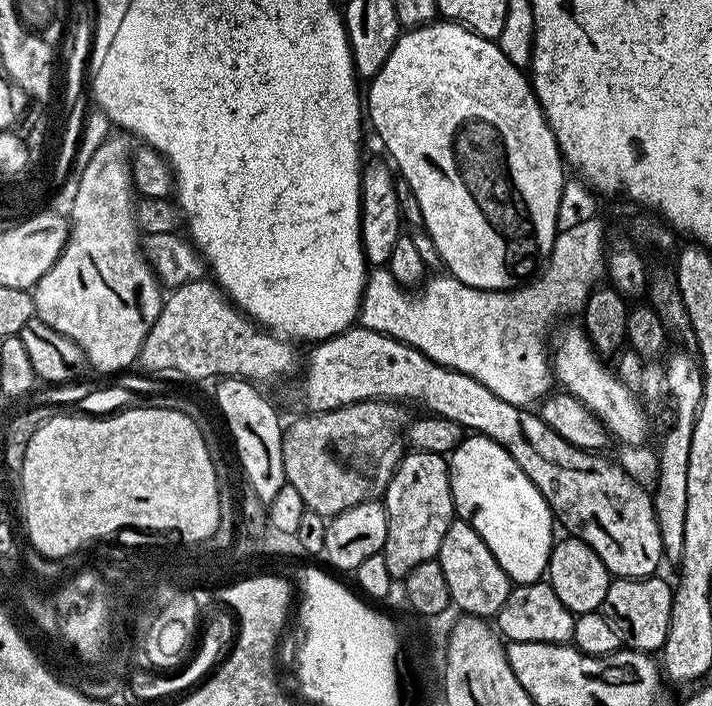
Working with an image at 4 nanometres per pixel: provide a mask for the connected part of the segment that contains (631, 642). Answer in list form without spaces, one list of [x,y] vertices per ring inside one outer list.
[[[659,575],[641,576],[639,580],[616,578],[609,583],[602,611],[618,630],[621,641],[627,647],[649,654],[663,649],[666,630],[670,626],[670,606],[673,585],[659,580]]]

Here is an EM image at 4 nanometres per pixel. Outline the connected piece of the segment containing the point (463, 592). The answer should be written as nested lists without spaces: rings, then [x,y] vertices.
[[[459,518],[453,519],[450,530],[446,530],[446,538],[442,538],[438,559],[442,574],[446,574],[446,586],[450,590],[452,604],[460,607],[461,613],[492,618],[502,610],[514,585],[502,566],[498,566],[486,542],[482,542],[482,538],[467,522]]]

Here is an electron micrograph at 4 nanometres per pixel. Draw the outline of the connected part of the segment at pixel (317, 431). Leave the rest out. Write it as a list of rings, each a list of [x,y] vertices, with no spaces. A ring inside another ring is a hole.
[[[363,400],[347,404],[332,412],[303,414],[292,425],[284,428],[282,438],[282,466],[285,481],[302,494],[305,509],[331,518],[350,510],[365,500],[379,501],[388,488],[396,467],[406,455],[406,429],[410,416],[403,412],[401,405],[387,400]]]

